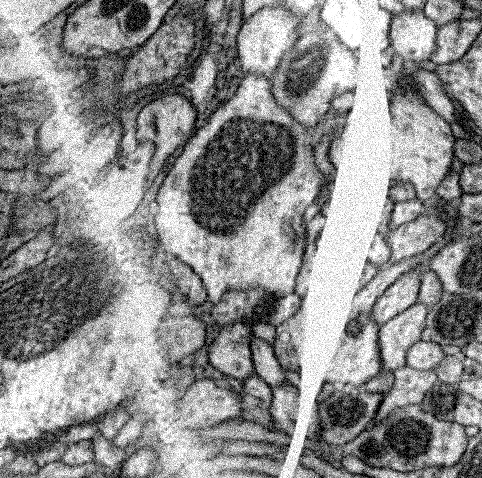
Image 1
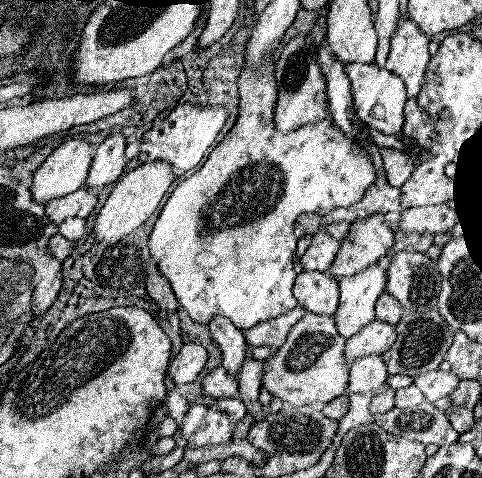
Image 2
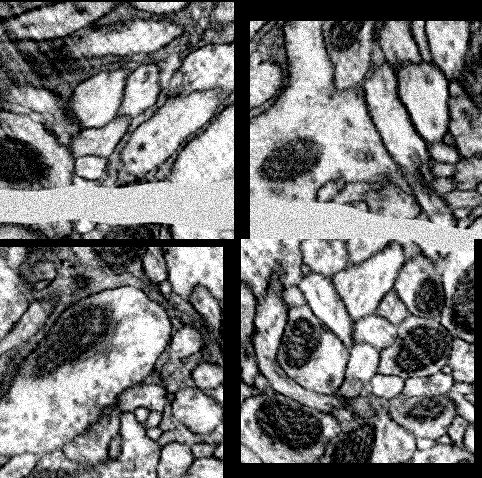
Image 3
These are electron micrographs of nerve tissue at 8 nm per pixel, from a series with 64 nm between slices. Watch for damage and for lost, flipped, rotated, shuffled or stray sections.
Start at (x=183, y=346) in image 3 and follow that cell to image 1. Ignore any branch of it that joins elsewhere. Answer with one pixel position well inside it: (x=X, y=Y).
(x=186, y=333)

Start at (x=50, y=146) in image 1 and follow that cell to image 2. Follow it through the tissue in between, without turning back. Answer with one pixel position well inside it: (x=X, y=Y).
(x=66, y=170)

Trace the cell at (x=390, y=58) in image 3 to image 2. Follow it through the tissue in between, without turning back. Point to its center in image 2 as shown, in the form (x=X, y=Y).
(x=352, y=36)

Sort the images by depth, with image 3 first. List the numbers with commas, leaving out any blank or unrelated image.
3, 2, 1

